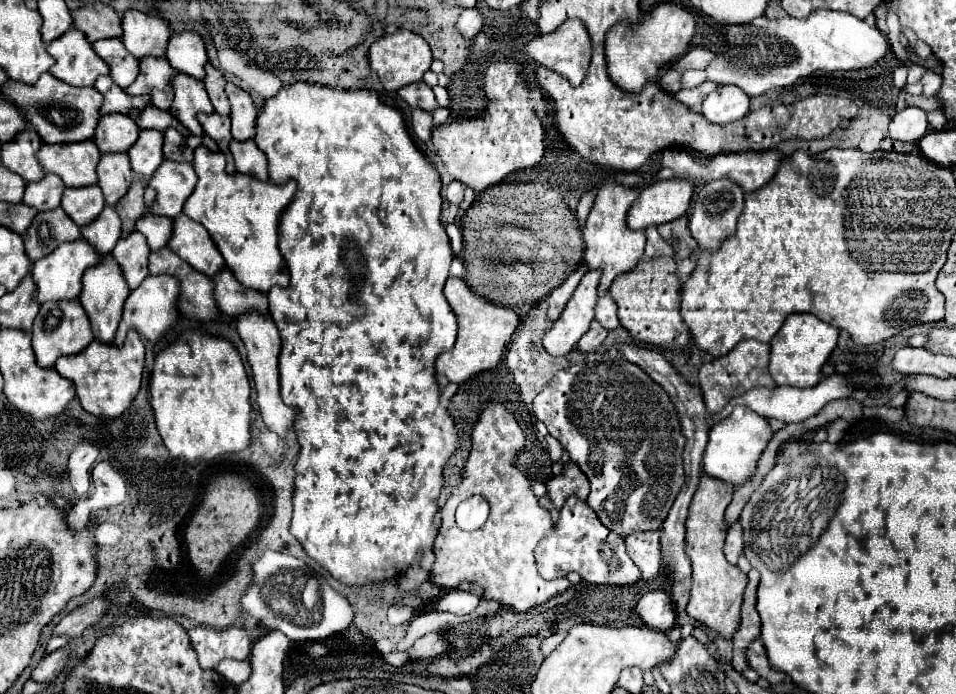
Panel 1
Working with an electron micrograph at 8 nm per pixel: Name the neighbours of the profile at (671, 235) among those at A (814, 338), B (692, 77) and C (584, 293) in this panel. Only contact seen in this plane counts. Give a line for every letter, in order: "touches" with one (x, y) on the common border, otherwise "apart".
A: apart
B: apart
C: apart

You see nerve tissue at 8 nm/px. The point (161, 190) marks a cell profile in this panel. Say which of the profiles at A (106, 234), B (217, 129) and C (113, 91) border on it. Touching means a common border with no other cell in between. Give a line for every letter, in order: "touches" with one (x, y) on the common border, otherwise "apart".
A: apart
B: apart
C: apart

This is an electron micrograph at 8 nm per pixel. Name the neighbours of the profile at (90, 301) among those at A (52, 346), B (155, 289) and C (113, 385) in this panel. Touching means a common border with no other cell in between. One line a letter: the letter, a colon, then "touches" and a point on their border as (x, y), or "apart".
A: touches (87, 318)
B: touches (121, 316)
C: touches (102, 342)

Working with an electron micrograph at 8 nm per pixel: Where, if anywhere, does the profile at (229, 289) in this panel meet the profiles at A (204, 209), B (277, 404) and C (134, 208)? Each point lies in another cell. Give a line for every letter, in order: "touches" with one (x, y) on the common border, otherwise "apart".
A: touches (241, 282)
B: touches (254, 311)
C: apart

